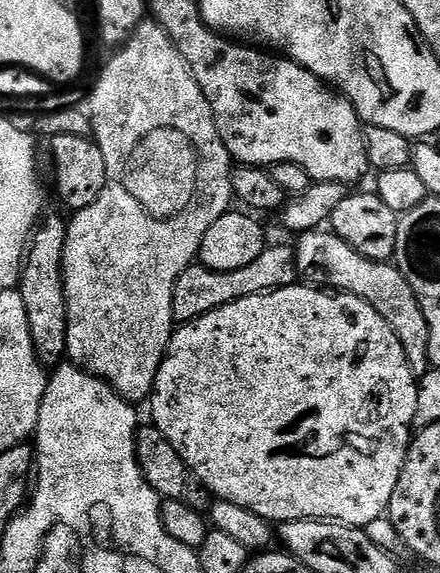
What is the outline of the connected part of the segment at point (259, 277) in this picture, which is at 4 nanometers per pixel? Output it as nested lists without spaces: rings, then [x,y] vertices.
[[[271,244],[260,255],[260,259],[256,259],[256,263],[248,263],[248,267],[240,267],[240,271],[221,273],[195,263],[182,272],[180,279],[176,279],[176,291],[172,295],[174,319],[175,322],[185,323],[233,301],[261,293],[271,293],[273,289],[283,289],[298,280],[298,263],[289,244],[287,246]]]

